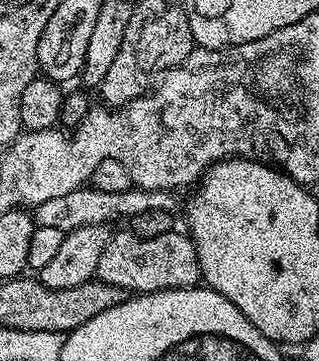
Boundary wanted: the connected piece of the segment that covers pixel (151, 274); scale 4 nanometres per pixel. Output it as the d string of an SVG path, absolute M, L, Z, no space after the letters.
M127 231L113 232L112 238L106 243L102 251L102 259L98 259L96 277L106 284L113 284L127 290L129 294L157 293L167 289L191 289L201 284L200 264L196 248L191 236L187 232L173 231L166 235L158 235L154 239L142 239Z

